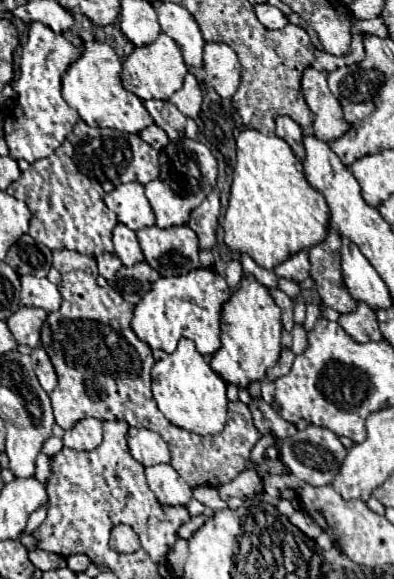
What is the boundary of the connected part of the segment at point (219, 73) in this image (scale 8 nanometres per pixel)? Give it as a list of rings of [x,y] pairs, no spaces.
[[[206,44],[204,48],[206,80],[222,98],[232,98],[240,86],[240,62],[226,44]]]

